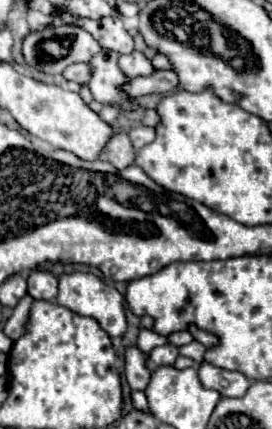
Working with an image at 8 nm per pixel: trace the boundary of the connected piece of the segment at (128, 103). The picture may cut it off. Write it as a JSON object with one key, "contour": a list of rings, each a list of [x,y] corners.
{"contour":[[[102,50],[90,60],[90,66],[94,68],[94,78],[88,82],[88,88],[92,90],[96,102],[118,104],[124,112],[138,108],[138,104],[122,90],[122,86],[130,82],[130,76],[120,70],[118,54],[112,50]]]}

